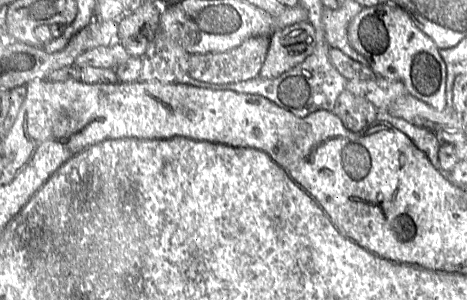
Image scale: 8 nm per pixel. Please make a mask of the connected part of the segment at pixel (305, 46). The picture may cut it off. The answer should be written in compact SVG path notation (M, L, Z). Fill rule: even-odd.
M308 21L277 29L269 36L266 57L259 72L263 79L273 79L304 61L315 47L315 30Z

